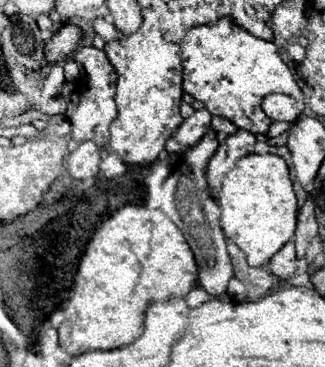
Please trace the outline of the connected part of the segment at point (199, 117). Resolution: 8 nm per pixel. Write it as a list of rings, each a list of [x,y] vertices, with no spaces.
[[[206,108],[196,110],[190,118],[186,118],[186,120],[178,126],[178,130],[174,132],[174,138],[176,138],[182,146],[194,146],[194,144],[198,144],[198,142],[204,138],[210,120],[212,120],[212,114],[210,114]]]

